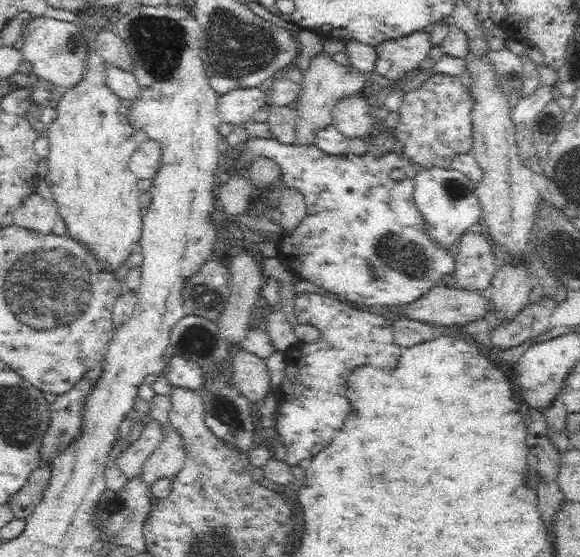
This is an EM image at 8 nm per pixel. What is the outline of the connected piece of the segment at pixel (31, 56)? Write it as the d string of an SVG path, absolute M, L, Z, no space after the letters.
M33 16L27 21L19 43L23 57L32 64L36 76L64 88L76 85L84 75L84 45L86 42L75 22L45 16Z

